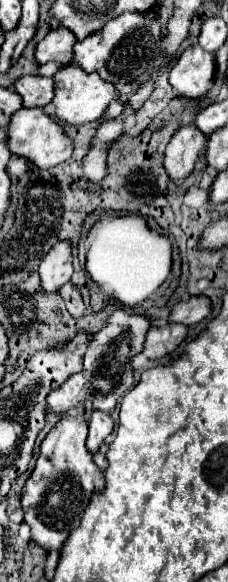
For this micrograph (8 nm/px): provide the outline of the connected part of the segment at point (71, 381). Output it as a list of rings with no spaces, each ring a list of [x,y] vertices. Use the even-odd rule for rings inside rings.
[[[117,310],[115,314],[111,314],[107,324],[95,336],[91,336],[91,344],[89,344],[85,360],[83,360],[83,370],[79,374],[69,376],[61,388],[53,390],[47,396],[49,410],[63,414],[71,408],[83,406],[85,400],[89,400],[93,410],[111,412],[115,408],[119,396],[123,396],[133,384],[131,360],[143,350],[145,334],[149,332],[151,326],[153,326],[153,322],[149,316],[127,314],[123,310]]]

